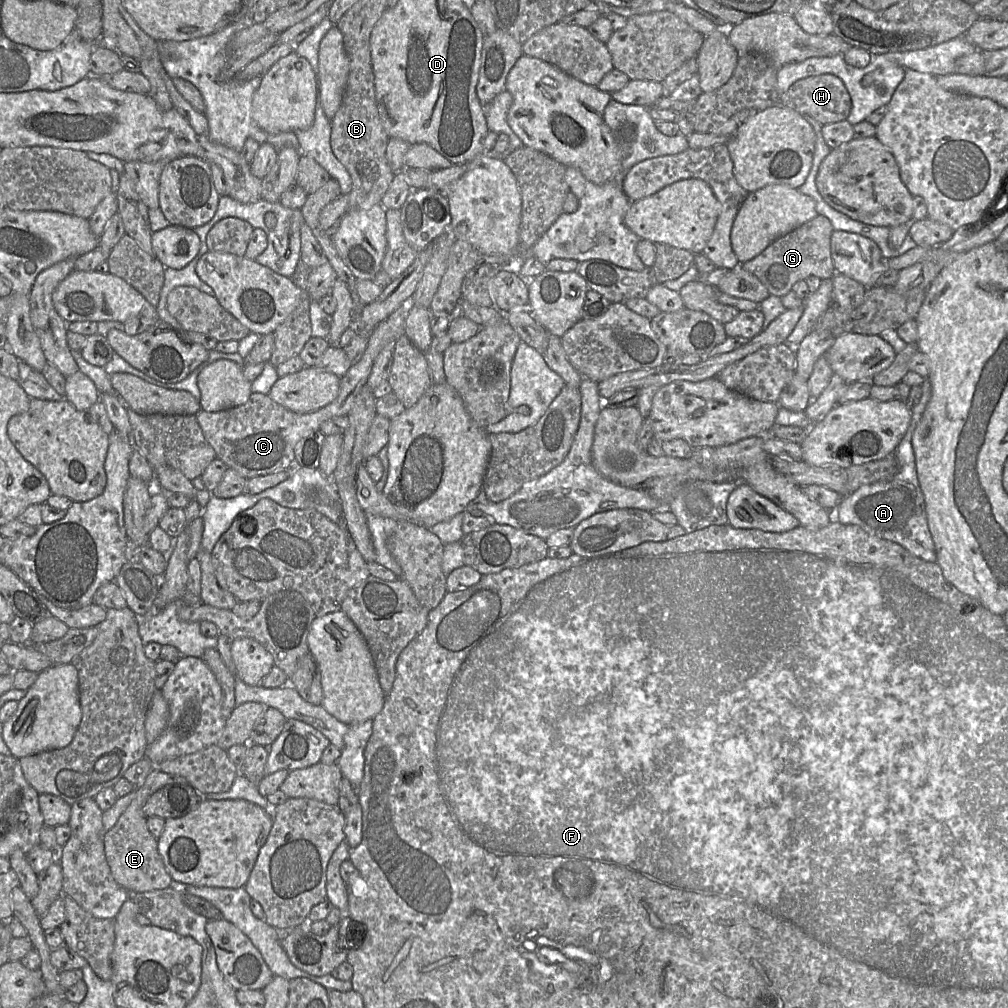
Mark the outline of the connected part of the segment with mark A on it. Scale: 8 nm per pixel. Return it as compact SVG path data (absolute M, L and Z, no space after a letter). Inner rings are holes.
M928 377L924 378L921 388L922 396L912 407L909 427L893 453L899 465L897 474L890 481L860 486L851 494L842 497L836 510L828 511L831 522L857 525L872 536L900 544L920 559L936 562L935 545L927 523L925 501L917 478L912 448L914 430L931 398L931 383Z

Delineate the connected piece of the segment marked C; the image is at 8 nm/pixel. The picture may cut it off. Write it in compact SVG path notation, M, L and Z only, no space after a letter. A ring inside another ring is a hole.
M400 308L370 331L362 358L341 377L337 397L321 409L309 413L293 412L262 393L251 393L247 402L227 410L207 412L200 409L195 416L216 457L246 479L290 469L295 463L294 448L301 438L319 430L320 425L332 417L348 415L382 349L404 335L405 316L406 308Z

